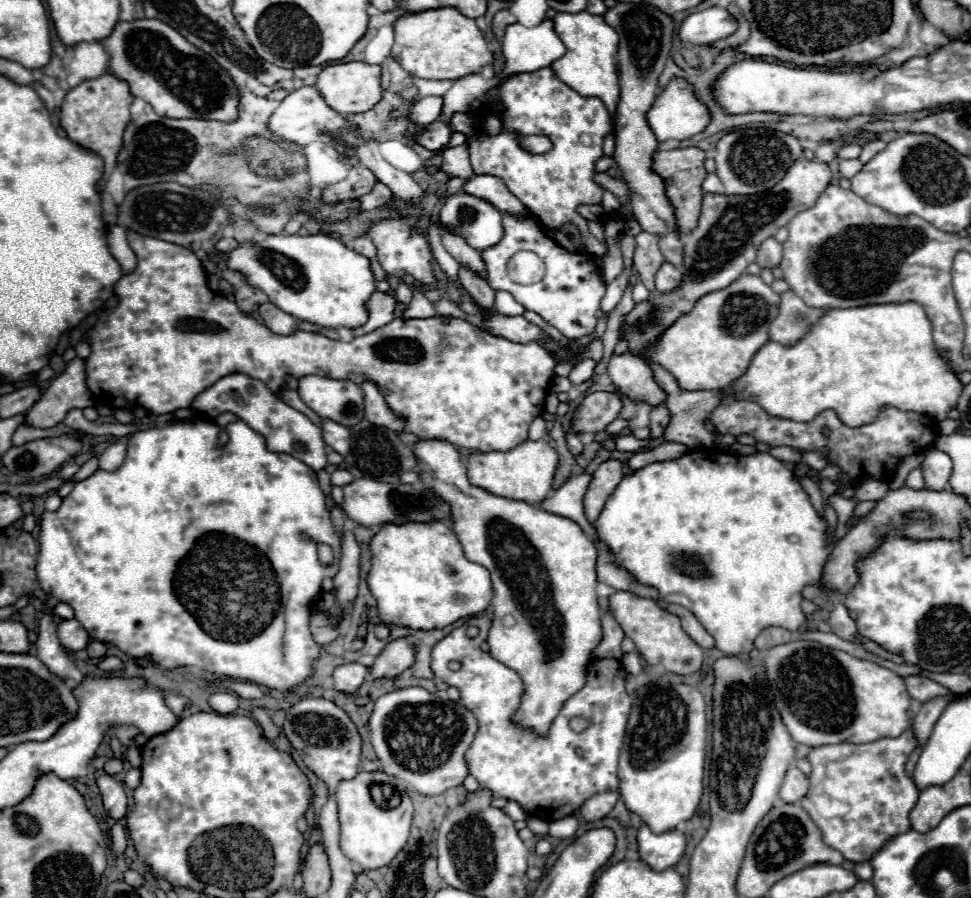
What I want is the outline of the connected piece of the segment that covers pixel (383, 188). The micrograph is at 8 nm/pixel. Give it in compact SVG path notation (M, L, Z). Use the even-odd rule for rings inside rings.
M378 180L374 184L372 192L364 194L362 198L358 198L358 204L360 204L360 210L374 210L374 208L380 208L380 206L388 206L390 198L392 198L390 188Z

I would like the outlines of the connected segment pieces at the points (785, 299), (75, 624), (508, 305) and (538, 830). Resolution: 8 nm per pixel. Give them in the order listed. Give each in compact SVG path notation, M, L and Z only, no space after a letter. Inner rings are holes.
M792 290L782 294L780 302L780 314L778 318L770 324L770 340L782 342L782 344L792 344L804 336L808 326L818 320L826 310L810 308L804 304L800 296L796 296Z
M62 620L58 624L58 638L66 650L84 650L90 642L88 632L80 626L78 620Z
M496 292L496 310L502 316L522 316L524 314L524 306L518 304L508 292Z
M528 816L528 818L526 818L526 826L528 826L534 834L538 834L538 836L546 836L546 834L548 834L548 822L542 820L542 818Z

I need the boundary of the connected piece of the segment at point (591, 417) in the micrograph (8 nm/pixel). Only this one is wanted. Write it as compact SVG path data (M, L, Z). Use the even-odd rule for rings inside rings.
M592 392L580 402L572 426L576 432L600 432L618 418L620 410L622 400L616 392Z

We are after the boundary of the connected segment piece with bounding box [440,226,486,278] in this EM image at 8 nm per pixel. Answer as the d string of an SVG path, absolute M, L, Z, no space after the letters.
M440 226L440 232L442 232L442 242L444 242L444 248L456 258L458 264L468 264L468 268L476 268L476 272L480 272L482 278L486 278L486 268L484 268L484 260L482 260L482 254L474 248L470 248L460 236L454 236L450 234L448 230L444 230Z

